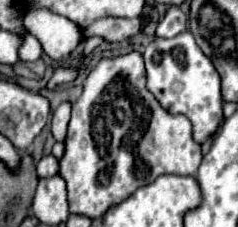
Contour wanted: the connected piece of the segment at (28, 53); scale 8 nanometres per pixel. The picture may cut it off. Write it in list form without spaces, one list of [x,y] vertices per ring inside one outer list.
[[[28,34],[24,38],[24,44],[20,46],[20,60],[32,62],[32,60],[40,60],[40,58],[42,58],[42,46],[32,34]]]

